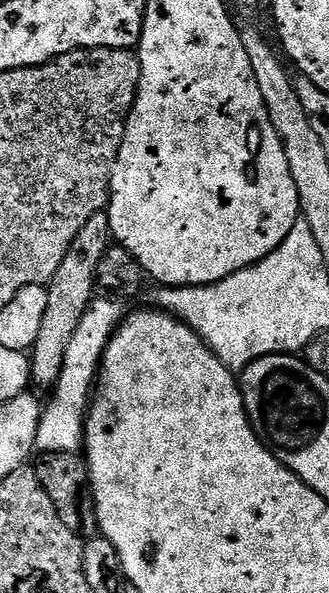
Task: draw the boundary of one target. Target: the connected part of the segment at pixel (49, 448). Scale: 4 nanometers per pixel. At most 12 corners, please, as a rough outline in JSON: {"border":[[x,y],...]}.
{"border":[[93,297],[66,348],[56,395],[40,415],[36,450],[74,454],[100,361],[126,317]]}

